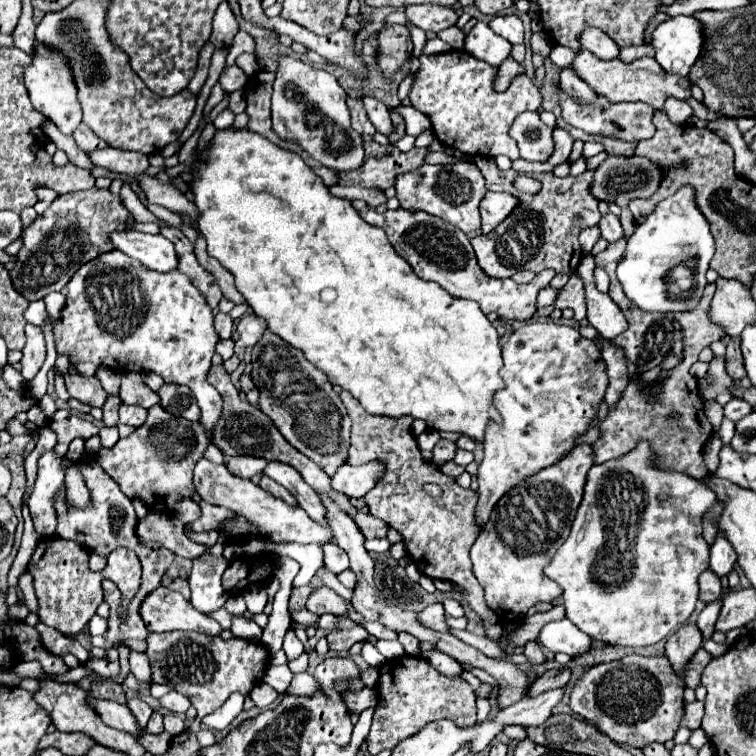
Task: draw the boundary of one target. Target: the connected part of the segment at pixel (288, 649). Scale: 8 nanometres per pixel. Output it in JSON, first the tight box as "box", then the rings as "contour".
{"box":[283,632,303,662],"contour":[[[287,632],[285,634],[285,642],[283,642],[283,652],[287,654],[287,660],[291,662],[291,660],[295,660],[295,658],[299,658],[301,654],[303,654],[303,644],[297,640],[297,636],[295,636],[295,632]]]}

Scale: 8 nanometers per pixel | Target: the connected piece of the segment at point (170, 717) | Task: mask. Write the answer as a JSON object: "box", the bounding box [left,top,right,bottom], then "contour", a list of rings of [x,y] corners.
{"box":[165,712,187,736],"contour":[[[171,712],[165,714],[165,730],[167,730],[169,734],[177,736],[177,734],[181,734],[185,728],[187,728],[187,726],[185,726],[185,720],[183,720],[181,716],[171,714]]]}

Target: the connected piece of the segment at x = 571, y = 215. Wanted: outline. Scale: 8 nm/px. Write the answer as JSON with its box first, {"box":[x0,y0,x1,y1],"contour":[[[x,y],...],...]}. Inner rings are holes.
{"box":[471,170,601,322],"contour":[[[587,170],[579,176],[567,176],[567,178],[557,178],[555,174],[551,172],[545,172],[545,174],[533,174],[533,178],[537,178],[541,182],[541,190],[537,194],[525,194],[525,192],[519,192],[517,196],[521,196],[521,204],[519,208],[507,218],[503,220],[491,234],[481,234],[481,236],[475,236],[471,240],[471,246],[475,250],[475,256],[477,256],[477,262],[481,266],[481,270],[491,276],[491,278],[511,278],[515,272],[519,270],[533,270],[533,272],[541,272],[545,268],[553,268],[557,272],[567,272],[571,278],[567,282],[567,288],[561,288],[561,294],[559,298],[555,300],[555,308],[559,310],[565,310],[565,308],[571,308],[575,312],[575,320],[581,322],[585,318],[585,290],[583,290],[583,282],[581,278],[577,276],[577,266],[581,262],[581,246],[579,246],[579,232],[587,226],[597,226],[599,220],[601,220],[601,214],[599,214],[599,208],[597,208],[597,200],[591,196],[589,192],[589,186],[591,186],[591,180],[593,180],[593,172]],[[575,218],[581,218],[581,222],[575,222]]]}

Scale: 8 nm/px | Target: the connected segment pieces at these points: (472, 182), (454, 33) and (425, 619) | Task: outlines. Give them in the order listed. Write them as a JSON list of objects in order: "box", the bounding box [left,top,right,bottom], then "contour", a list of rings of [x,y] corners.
[{"box":[395,162,487,234],"contour":[[[453,162],[443,166],[429,166],[423,164],[407,174],[399,174],[395,178],[395,190],[397,198],[401,202],[401,208],[405,210],[421,210],[431,216],[439,216],[447,220],[449,224],[461,228],[465,234],[481,228],[481,216],[479,216],[479,202],[487,194],[485,178],[475,166],[475,162]]]},{"box":[437,26,465,50],"contour":[[[451,26],[451,28],[447,28],[447,30],[443,30],[443,32],[439,32],[437,34],[441,40],[445,40],[447,44],[451,44],[455,50],[457,48],[463,48],[463,40],[465,40],[465,34],[457,28],[457,26]]]},{"box":[417,604,449,632],"contour":[[[431,604],[431,606],[427,606],[423,612],[417,614],[417,620],[419,620],[423,626],[431,628],[431,630],[449,632],[449,626],[445,624],[443,614],[445,614],[445,610],[443,610],[441,604]]]}]

